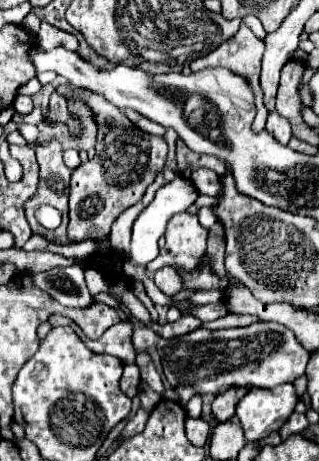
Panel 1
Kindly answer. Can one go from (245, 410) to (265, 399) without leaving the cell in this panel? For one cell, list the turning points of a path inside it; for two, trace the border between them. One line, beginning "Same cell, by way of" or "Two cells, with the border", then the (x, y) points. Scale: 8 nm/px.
Same cell, by way of (256, 399)

